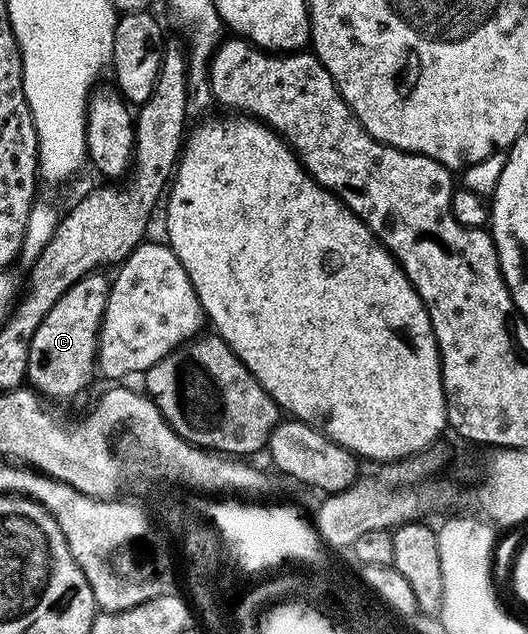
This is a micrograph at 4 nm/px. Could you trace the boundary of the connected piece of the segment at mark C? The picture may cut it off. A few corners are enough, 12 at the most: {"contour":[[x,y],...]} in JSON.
{"contour":[[95,270],[44,314],[26,380],[51,401],[95,375],[111,285]]}

